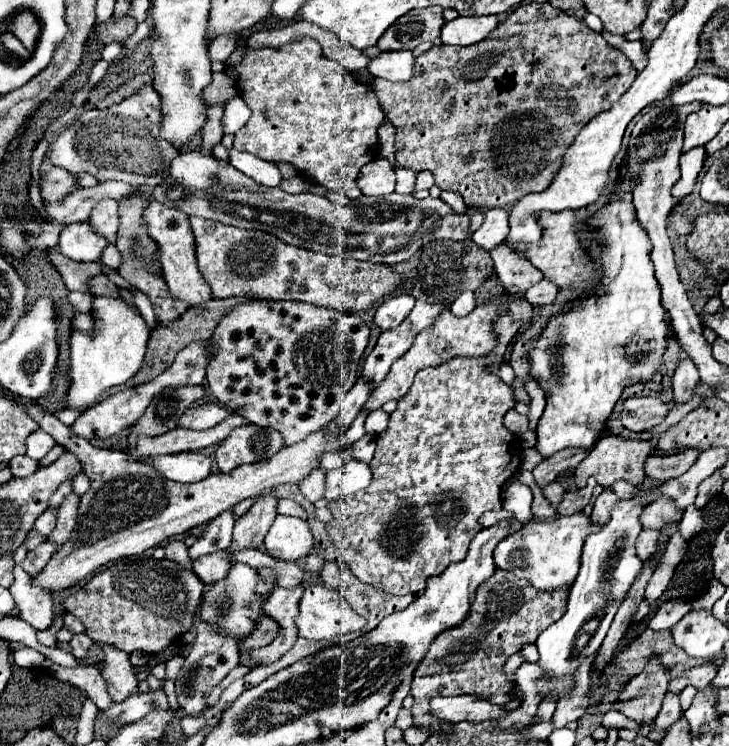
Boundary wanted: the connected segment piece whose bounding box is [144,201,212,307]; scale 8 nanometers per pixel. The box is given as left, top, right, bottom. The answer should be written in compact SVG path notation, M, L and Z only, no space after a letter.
M150 201L148 213L144 213L144 219L148 221L148 233L156 237L156 243L160 245L160 261L162 261L162 271L164 279L168 283L168 289L174 299L186 301L192 307L210 301L210 287L202 279L198 265L196 265L196 253L194 253L194 233L190 229L190 221L186 213L180 213L178 209L160 205L158 201Z

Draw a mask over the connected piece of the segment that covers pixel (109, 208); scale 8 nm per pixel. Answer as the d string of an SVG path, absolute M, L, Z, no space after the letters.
M102 199L96 203L96 207L92 209L90 215L90 223L94 225L94 229L106 237L110 243L114 243L116 231L118 231L118 201L116 199Z

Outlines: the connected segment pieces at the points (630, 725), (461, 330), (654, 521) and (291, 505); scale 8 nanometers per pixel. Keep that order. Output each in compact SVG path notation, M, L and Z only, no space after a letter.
M611 710L603 716L602 726L605 728L637 730L639 725L632 719L618 711Z
M494 297L486 305L478 305L466 317L456 317L450 309L444 309L444 313L440 313L440 317L436 319L436 325L432 325L432 327L424 329L424 333L416 335L416 341L410 345L406 355L394 361L388 377L374 389L372 397L364 405L364 411L380 409L386 401L390 401L390 399L398 401L400 397L404 397L408 393L408 389L412 387L414 375L420 369L438 367L438 365L442 365L442 363L446 363L446 361L450 361L454 357L478 357L478 355L490 353L490 349L496 343L494 333L492 333L492 317L496 315L496 305L498 305L498 297Z
M662 495L644 509L644 513L640 515L640 521L644 529L662 529L668 523L682 521L682 515L684 515L684 509L678 509L672 497Z
M278 501L278 513L306 519L306 511L304 511L296 501Z

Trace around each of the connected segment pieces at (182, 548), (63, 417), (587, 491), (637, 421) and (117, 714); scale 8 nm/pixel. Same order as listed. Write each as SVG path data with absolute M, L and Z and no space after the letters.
M170 541L164 547L164 551L166 551L166 559L178 563L182 569L192 571L192 559L188 555L188 547L184 545L184 541Z
M62 409L62 411L58 411L58 413L56 413L56 417L58 417L64 425L68 425L68 427L76 423L78 415L82 415L82 411L80 411L80 409Z
M588 481L586 487L582 489L576 489L576 491L566 491L560 505L558 505L558 515L570 515L570 513L576 513L576 511L582 511L590 497L592 497L592 491L596 487L596 481Z
M630 397L622 407L622 425L630 431L646 431L662 423L668 413L668 403L658 397Z
M148 691L148 693L138 693L128 697L122 703L112 705L110 709L104 711L104 715L98 715L100 719L112 719L116 725L128 725L138 721L140 717L146 717L152 709L168 709L168 699L166 693L160 691Z

